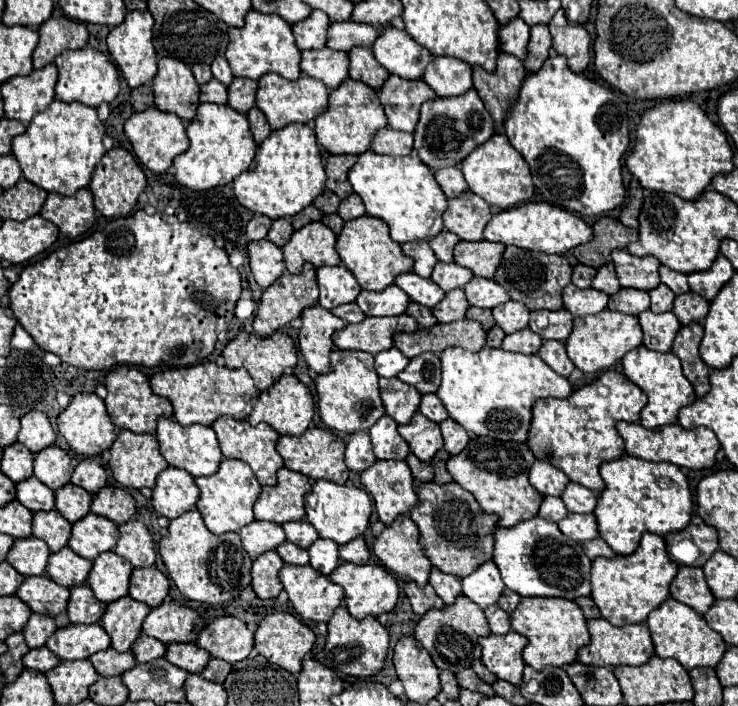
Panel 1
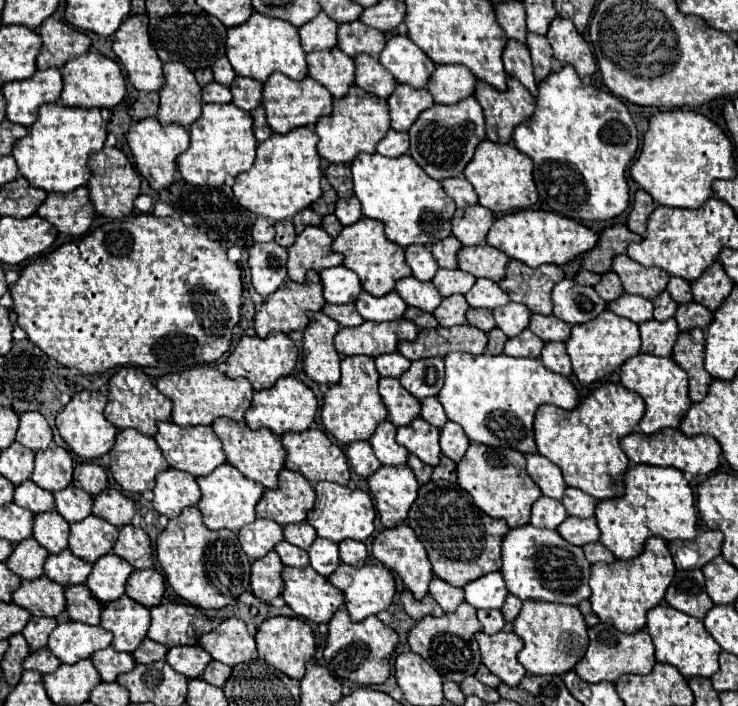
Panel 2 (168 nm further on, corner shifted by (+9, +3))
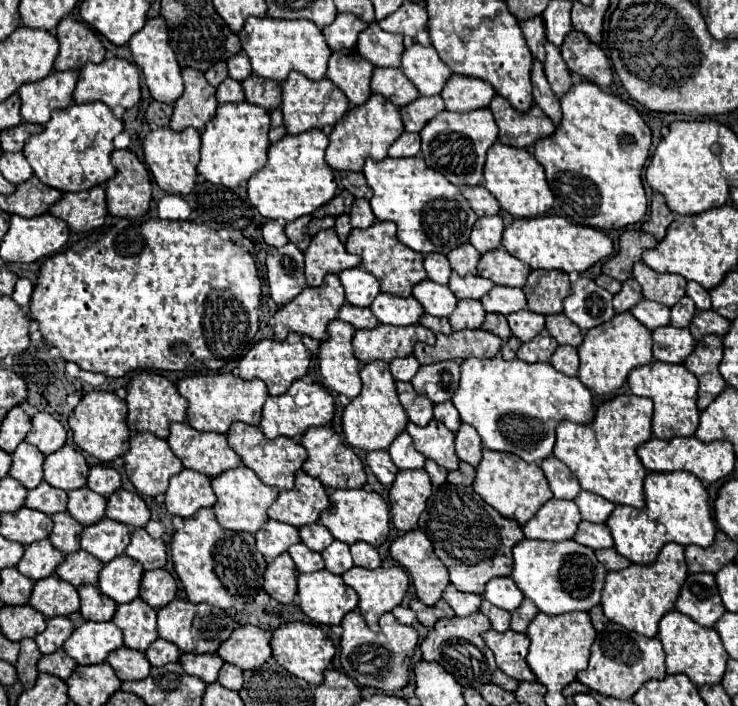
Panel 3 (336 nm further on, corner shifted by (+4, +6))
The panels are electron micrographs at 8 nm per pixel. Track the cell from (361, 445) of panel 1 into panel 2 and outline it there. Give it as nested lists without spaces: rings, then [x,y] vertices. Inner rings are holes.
[[[354,441],[354,443],[350,443],[346,447],[346,457],[348,457],[350,467],[360,477],[368,477],[370,473],[374,473],[380,467],[380,461],[376,461],[368,441]]]

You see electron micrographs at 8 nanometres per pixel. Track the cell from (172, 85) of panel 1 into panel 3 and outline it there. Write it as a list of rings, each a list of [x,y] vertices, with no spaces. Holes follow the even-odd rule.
[[[183,68],[183,80],[185,80],[185,92],[175,102],[169,126],[175,132],[181,132],[189,126],[203,130],[205,124],[215,118],[219,106],[215,98],[215,86],[211,86],[201,72],[189,68]]]

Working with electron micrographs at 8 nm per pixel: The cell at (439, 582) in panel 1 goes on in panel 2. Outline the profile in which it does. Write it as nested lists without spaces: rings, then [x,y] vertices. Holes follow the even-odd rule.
[[[432,577],[430,581],[430,595],[436,599],[436,603],[446,611],[456,611],[456,607],[464,601],[464,591],[460,587],[452,587],[440,577]]]

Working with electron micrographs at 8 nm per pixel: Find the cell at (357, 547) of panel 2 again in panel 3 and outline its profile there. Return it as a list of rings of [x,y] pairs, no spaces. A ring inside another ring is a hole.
[[[355,542],[351,546],[351,556],[353,556],[355,566],[361,566],[361,568],[379,568],[381,566],[381,558],[377,550],[367,542]]]

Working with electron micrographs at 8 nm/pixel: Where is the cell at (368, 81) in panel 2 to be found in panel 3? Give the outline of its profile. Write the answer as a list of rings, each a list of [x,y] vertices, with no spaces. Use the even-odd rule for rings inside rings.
[[[375,68],[371,88],[399,108],[419,98],[419,90],[405,78],[401,68]]]

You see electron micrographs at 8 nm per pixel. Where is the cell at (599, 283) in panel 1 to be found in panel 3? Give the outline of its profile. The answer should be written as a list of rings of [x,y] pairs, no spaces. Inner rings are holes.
[[[629,280],[629,282],[623,282],[623,288],[619,294],[613,296],[613,306],[615,306],[615,312],[627,312],[631,310],[639,300],[643,300],[643,294],[641,294],[641,286],[637,280]]]

